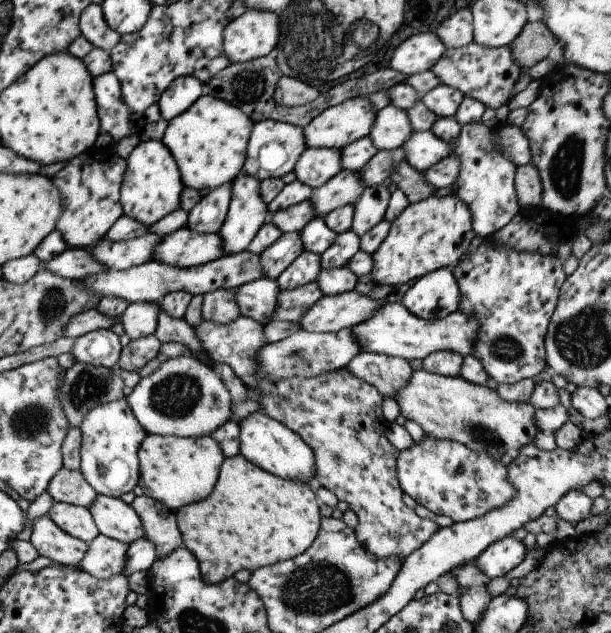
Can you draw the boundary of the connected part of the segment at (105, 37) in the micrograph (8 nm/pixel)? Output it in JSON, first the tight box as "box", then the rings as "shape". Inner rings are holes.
{"box":[78,3,119,52],"shape":[[[89,3],[78,18],[80,35],[94,47],[109,52],[119,40],[119,35],[107,26],[99,4]]]}

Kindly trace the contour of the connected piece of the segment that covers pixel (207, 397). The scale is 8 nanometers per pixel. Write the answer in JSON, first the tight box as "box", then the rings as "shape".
{"box":[125,355,231,438],"shape":[[[191,355],[173,357],[163,361],[151,374],[141,377],[125,399],[133,416],[146,434],[185,438],[207,436],[229,421],[231,415],[229,392],[225,389],[223,382],[209,365],[199,362]]]}

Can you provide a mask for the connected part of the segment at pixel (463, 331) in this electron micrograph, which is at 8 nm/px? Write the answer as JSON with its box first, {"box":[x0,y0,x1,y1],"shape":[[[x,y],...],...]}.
{"box":[352,302,478,361],"shape":[[[400,302],[380,304],[380,307],[365,321],[354,326],[352,329],[354,339],[360,344],[361,351],[368,353],[379,353],[412,361],[422,361],[428,354],[449,351],[459,356],[471,355],[474,351],[474,340],[478,333],[478,320],[470,318],[469,315],[456,311],[449,313],[445,318],[425,320],[411,314]]]}

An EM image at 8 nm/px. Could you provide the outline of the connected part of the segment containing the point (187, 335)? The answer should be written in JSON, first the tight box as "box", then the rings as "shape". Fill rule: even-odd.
{"box":[153,311,206,357],"shape":[[[159,311],[153,335],[160,343],[179,343],[186,346],[193,355],[203,357],[206,354],[202,342],[196,339],[194,328],[187,324],[184,318],[173,318],[165,311]]]}

